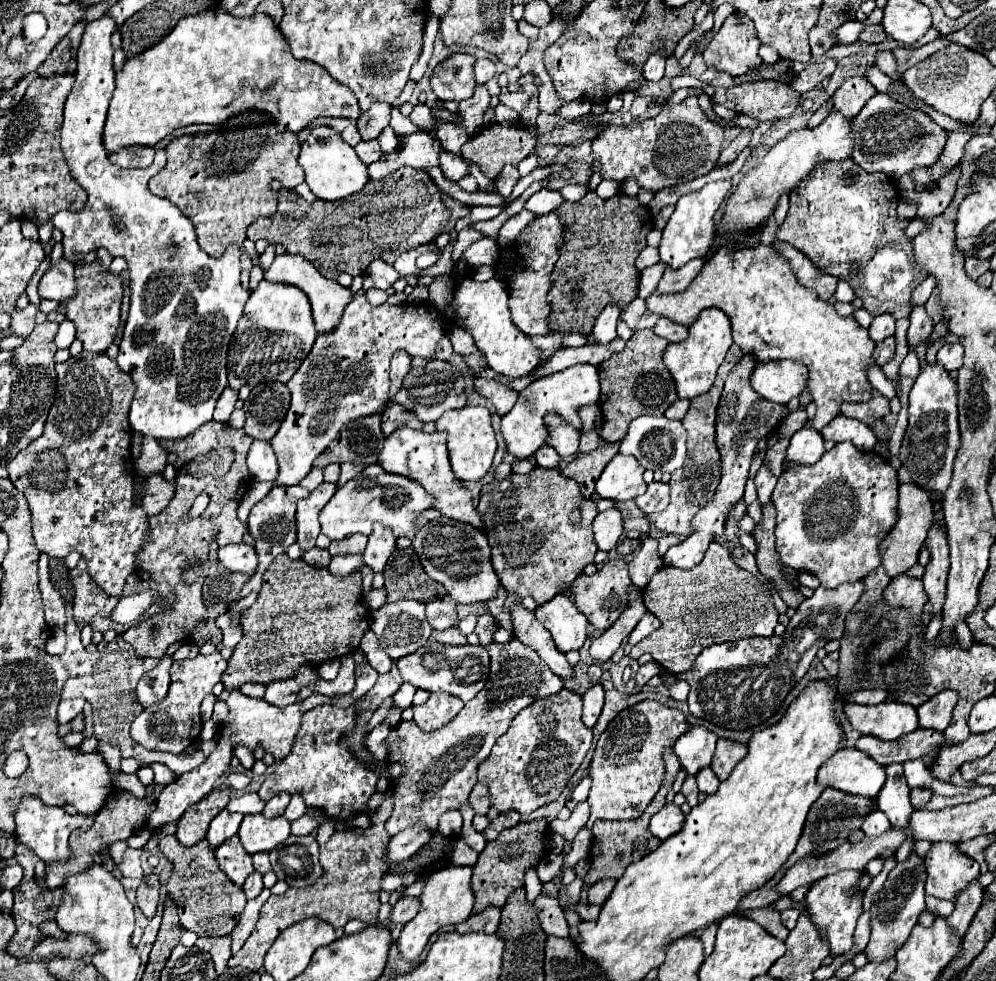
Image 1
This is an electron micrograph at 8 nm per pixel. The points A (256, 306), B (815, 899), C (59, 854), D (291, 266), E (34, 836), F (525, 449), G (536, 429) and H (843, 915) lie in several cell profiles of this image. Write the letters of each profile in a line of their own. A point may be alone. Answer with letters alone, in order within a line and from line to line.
A
B H
C E
D
F G

